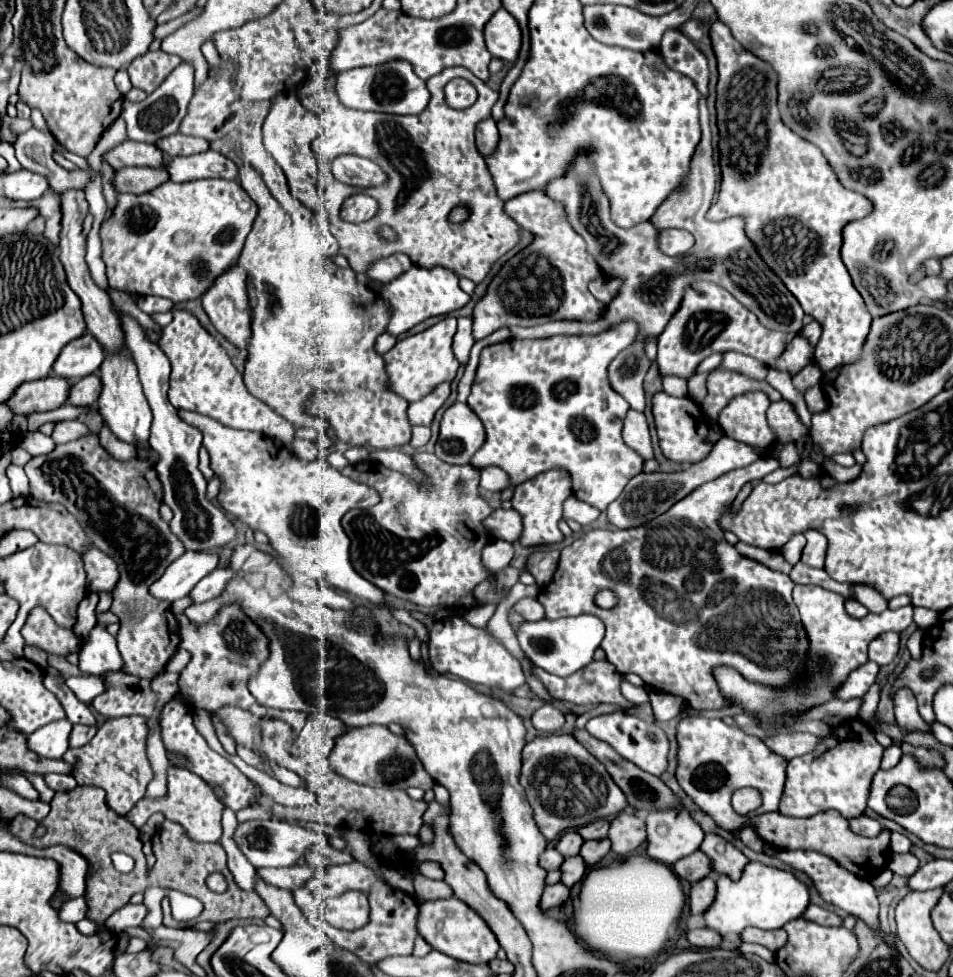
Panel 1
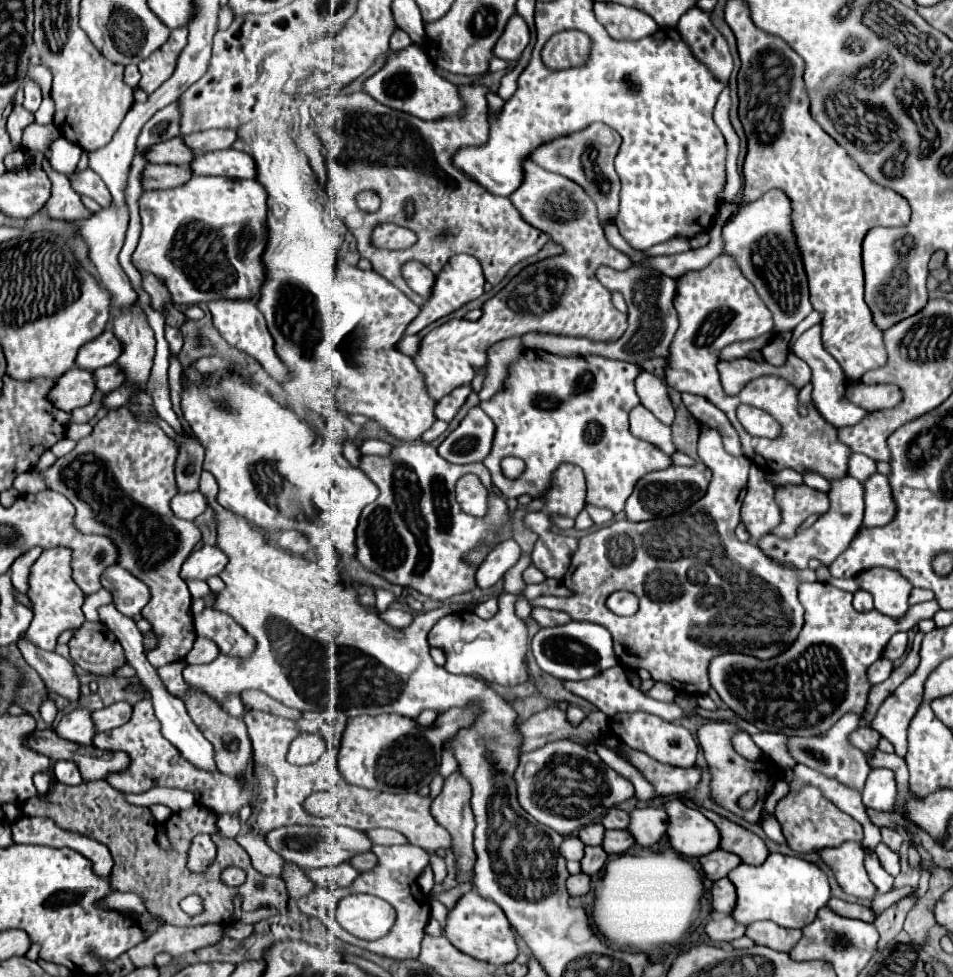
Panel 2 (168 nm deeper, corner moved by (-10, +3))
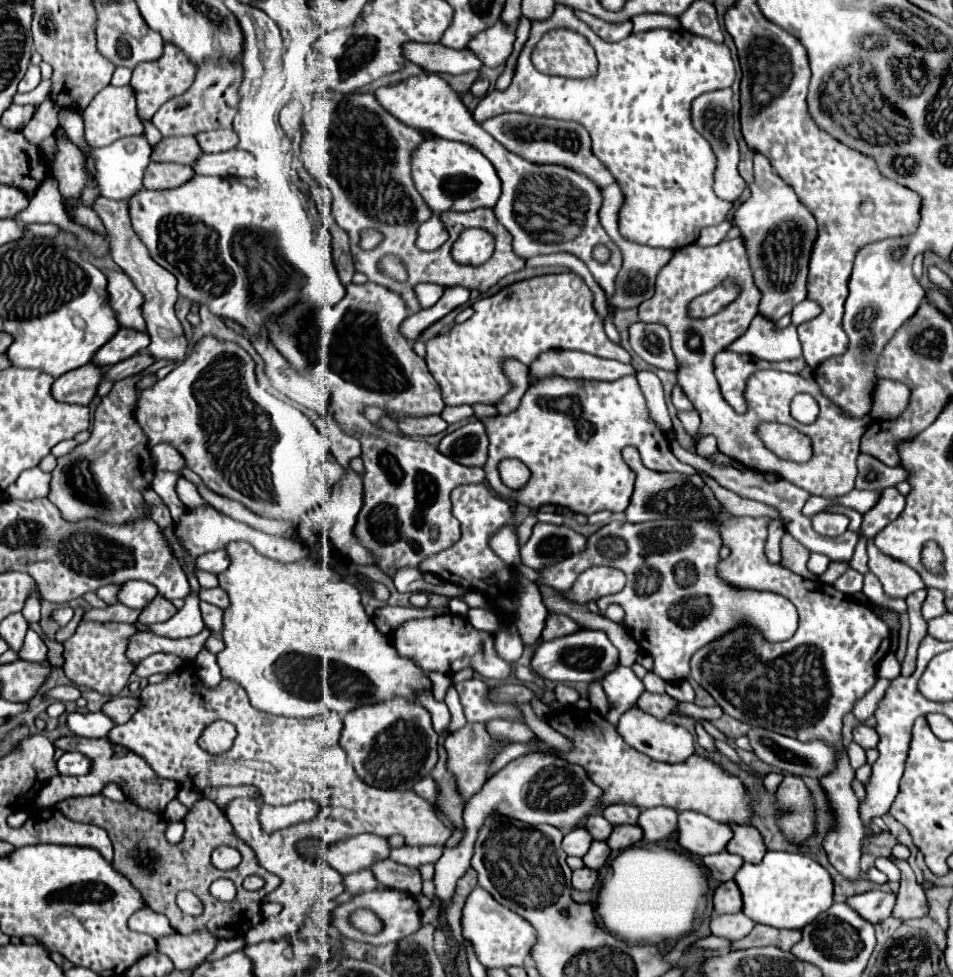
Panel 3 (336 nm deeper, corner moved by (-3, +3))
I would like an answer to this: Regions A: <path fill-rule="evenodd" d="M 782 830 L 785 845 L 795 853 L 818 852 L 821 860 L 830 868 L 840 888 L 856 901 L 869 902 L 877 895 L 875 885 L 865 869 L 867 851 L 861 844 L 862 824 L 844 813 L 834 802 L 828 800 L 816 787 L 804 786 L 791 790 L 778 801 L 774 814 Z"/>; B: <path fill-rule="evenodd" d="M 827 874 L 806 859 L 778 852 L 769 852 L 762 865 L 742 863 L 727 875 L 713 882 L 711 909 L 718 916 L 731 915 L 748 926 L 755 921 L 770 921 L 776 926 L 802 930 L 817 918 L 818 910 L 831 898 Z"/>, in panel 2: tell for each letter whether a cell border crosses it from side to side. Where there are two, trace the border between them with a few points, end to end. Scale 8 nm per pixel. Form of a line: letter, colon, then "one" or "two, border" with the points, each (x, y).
A: two, border (860, 843), (850, 840), (842, 842), (837, 846), (822, 848), (819, 852)
B: two, border (727, 878), (736, 891), (735, 907), (731, 914)

